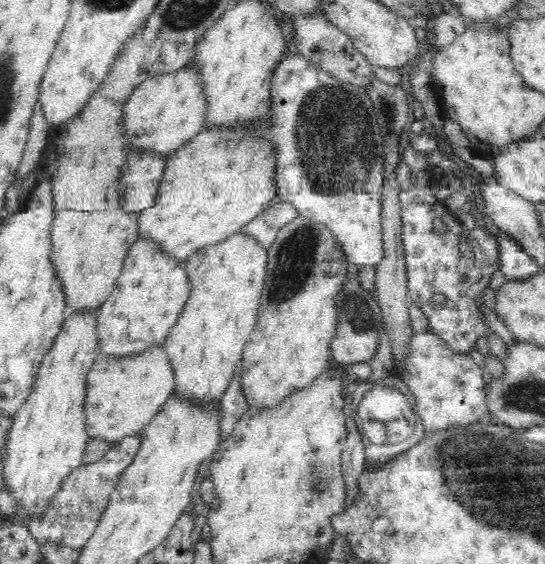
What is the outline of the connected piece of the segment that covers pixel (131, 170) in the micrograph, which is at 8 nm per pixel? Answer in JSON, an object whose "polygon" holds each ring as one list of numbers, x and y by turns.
{"polygon":[[136,147,122,168,122,197,126,212,140,213,156,207,156,196,164,178,168,156]]}

